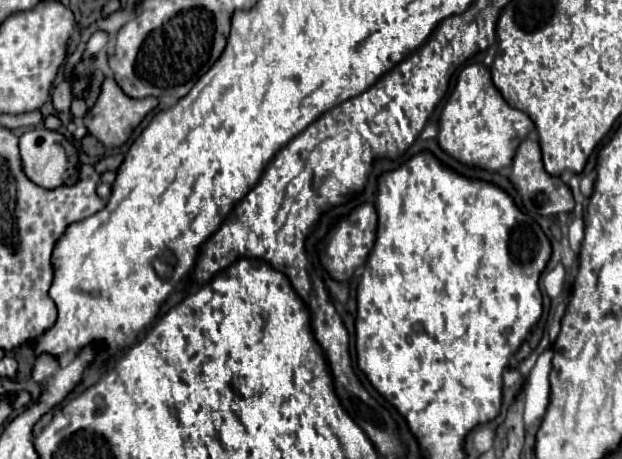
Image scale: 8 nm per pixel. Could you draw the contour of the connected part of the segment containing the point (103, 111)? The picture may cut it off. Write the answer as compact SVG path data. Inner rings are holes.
M106 79L102 85L102 93L100 99L96 101L96 105L92 107L92 111L84 117L84 125L88 127L90 135L98 137L106 147L120 147L124 145L130 135L134 133L134 129L142 123L142 119L158 105L156 97L144 97L144 99L132 99L128 97L114 79ZM134 113L136 113L136 123L134 123Z

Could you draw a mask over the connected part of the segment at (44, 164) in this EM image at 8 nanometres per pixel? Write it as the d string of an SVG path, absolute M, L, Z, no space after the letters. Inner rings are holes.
M30 129L20 137L20 157L22 157L22 171L24 175L44 187L48 191L58 189L62 185L74 185L80 175L80 161L76 147L58 131L52 129Z

